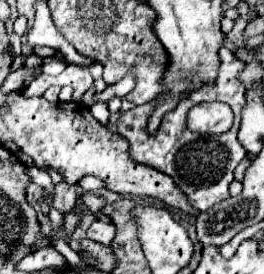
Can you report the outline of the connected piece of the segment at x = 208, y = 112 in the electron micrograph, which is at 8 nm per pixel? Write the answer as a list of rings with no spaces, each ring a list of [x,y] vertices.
[[[220,102],[198,104],[188,112],[188,126],[200,134],[222,134],[232,126],[232,110]]]

